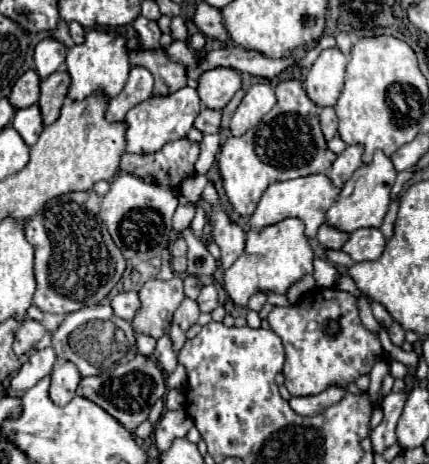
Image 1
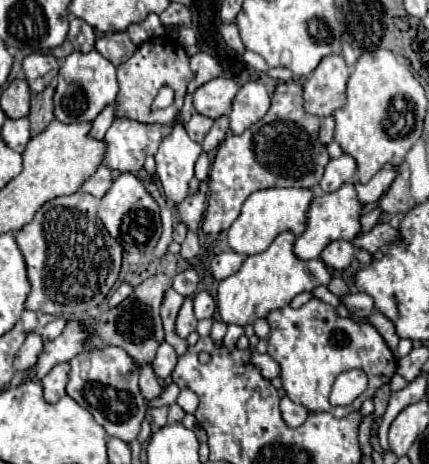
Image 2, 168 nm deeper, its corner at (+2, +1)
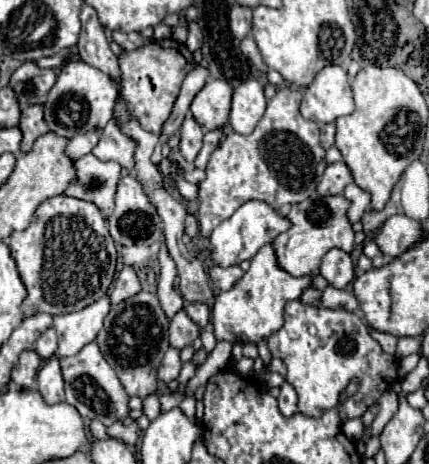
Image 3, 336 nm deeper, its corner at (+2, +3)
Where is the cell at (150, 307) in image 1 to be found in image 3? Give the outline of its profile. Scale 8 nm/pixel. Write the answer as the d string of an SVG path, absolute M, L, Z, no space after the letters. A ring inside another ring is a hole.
M140 292L134 298L112 306L110 314L104 320L104 328L100 330L96 344L102 350L106 362L110 362L112 370L118 374L126 394L146 398L150 394L158 394L158 366L162 356L170 348L168 344L168 318L156 298L156 294Z

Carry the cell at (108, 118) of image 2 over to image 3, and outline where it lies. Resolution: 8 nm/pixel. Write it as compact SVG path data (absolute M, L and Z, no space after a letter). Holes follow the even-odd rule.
M92 130L92 132L86 132L86 134L76 134L76 136L68 142L68 146L66 146L66 156L68 156L70 160L82 158L84 154L88 154L88 152L96 146L98 138L100 138L98 130Z

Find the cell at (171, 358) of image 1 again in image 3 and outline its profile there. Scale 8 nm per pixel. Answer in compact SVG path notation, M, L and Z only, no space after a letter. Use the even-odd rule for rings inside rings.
M170 348L160 364L160 370L158 370L158 378L162 382L172 382L172 380L178 380L178 374L180 374L180 368L182 368L182 362L180 362L180 352L176 348Z

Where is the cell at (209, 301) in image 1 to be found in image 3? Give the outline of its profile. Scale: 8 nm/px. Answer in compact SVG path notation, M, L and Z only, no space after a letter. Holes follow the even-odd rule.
M188 304L184 310L190 316L190 320L196 322L200 328L210 322L210 310L206 304Z

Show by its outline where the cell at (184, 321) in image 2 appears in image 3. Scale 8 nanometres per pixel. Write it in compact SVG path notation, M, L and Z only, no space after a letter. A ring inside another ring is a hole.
M180 310L172 320L170 320L170 346L182 350L184 346L190 346L200 334L200 328L188 318L184 310Z

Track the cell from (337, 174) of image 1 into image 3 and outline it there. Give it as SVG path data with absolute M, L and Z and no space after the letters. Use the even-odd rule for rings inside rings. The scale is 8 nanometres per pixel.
M334 162L326 168L322 174L322 180L318 184L318 194L320 196L334 196L342 194L344 188L352 182L352 174L344 162Z

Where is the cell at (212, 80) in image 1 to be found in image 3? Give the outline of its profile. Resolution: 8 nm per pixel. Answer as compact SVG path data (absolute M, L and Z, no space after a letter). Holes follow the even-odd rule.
M210 80L192 100L190 112L196 122L206 130L222 128L228 122L230 114L232 86L226 80Z

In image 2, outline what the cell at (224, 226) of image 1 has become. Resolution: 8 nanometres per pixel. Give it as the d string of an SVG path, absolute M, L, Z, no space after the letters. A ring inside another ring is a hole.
M228 250L228 252L220 252L216 254L212 260L210 260L210 272L216 280L224 280L228 278L230 274L238 272L238 268L242 266L244 262L244 256L234 252L234 250Z

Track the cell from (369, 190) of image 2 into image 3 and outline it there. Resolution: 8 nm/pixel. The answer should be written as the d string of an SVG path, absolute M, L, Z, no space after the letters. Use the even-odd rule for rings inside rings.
M348 184L344 190L344 198L350 202L350 208L346 212L348 220L354 224L362 218L362 214L370 208L370 194L364 192L362 188L358 188L356 184Z

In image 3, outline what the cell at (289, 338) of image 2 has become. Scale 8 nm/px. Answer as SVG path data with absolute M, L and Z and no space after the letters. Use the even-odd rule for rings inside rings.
M292 300L286 306L284 320L284 326L268 338L268 348L272 356L286 362L286 382L290 382L298 394L300 414L320 418L326 410L336 408L342 422L360 418L372 404L378 402L384 386L388 390L396 382L396 358L378 346L378 342L370 336L368 326L356 312L304 306L298 300ZM350 380L358 380L358 390L350 398L340 400L340 394L346 390Z

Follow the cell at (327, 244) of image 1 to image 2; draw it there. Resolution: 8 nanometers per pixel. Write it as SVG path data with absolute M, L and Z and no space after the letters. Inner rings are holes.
M334 240L334 244L328 244L322 250L322 256L326 266L334 268L334 270L344 270L346 266L350 266L352 258L354 258L354 248L350 242L346 240Z

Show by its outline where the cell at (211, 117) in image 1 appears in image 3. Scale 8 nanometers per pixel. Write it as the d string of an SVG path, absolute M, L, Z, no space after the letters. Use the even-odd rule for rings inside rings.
M188 112L184 118L184 124L182 124L182 130L180 130L180 152L188 164L192 164L194 158L198 156L198 152L202 148L202 136L204 136L202 126Z

